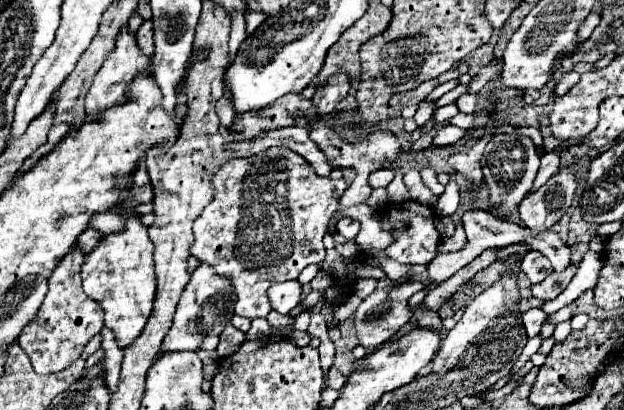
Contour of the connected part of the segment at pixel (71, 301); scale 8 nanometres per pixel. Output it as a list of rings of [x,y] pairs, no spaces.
[[[72,249],[62,259],[62,263],[54,269],[54,273],[48,279],[50,289],[38,311],[38,321],[30,323],[18,337],[18,345],[26,351],[34,371],[40,375],[58,373],[70,367],[70,363],[74,363],[74,359],[80,357],[86,343],[104,327],[102,307],[98,307],[98,303],[94,303],[94,299],[90,299],[82,291],[82,263],[84,253],[80,249]]]

